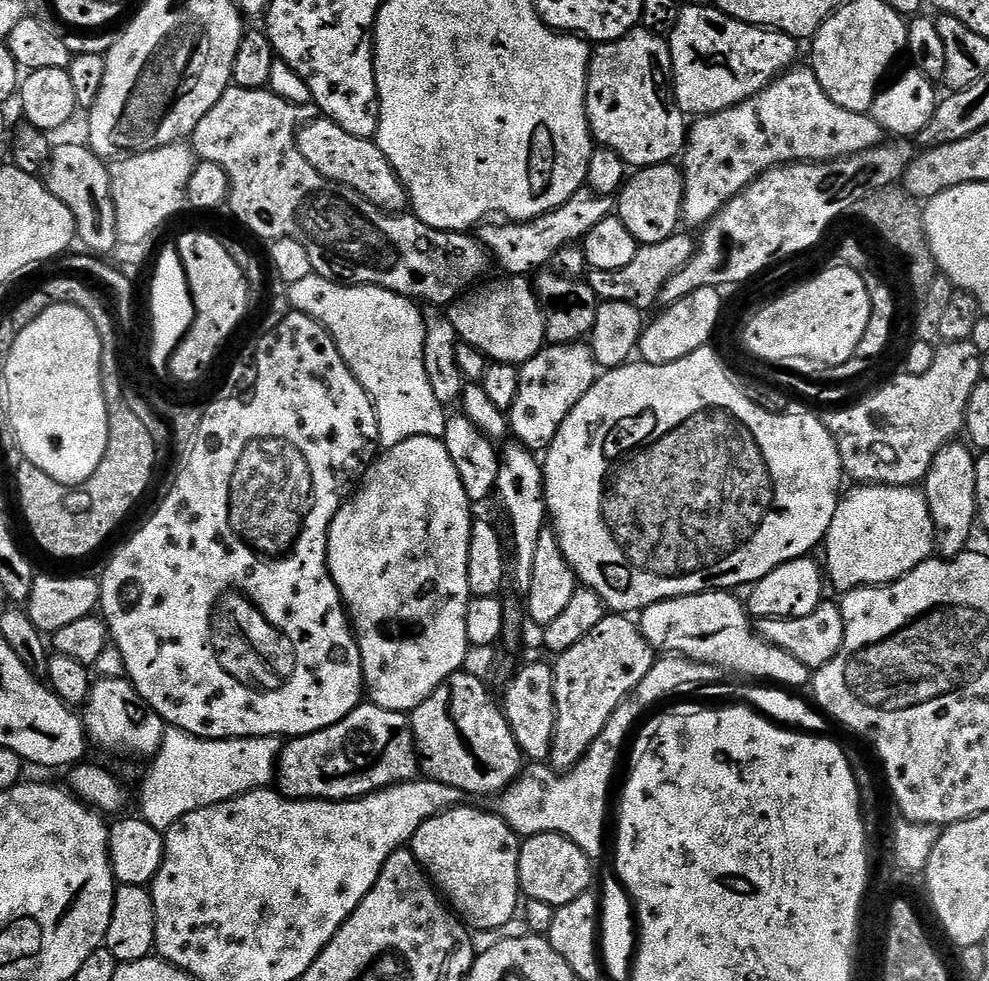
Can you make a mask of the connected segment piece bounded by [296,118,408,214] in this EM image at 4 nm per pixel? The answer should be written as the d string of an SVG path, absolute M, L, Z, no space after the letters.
M316 118L305 123L296 134L296 145L302 150L302 158L325 176L332 184L344 184L374 206L389 214L400 214L408 204L408 194L390 166L386 154L376 145L375 139L358 138L342 126L327 118Z

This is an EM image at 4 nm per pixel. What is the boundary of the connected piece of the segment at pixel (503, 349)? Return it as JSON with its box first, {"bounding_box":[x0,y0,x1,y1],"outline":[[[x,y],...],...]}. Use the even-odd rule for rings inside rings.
{"bounding_box":[446,274,546,366],"outline":[[[504,274],[501,280],[481,283],[447,305],[446,315],[457,337],[477,348],[489,361],[519,366],[546,347],[544,310],[533,281],[524,276]]]}

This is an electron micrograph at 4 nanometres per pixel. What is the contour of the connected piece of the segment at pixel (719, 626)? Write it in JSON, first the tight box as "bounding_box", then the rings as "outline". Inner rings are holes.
{"bounding_box":[639,590,810,690],"outline":[[[728,590],[703,592],[693,596],[679,596],[677,600],[663,600],[639,613],[641,634],[660,654],[679,654],[706,664],[713,669],[725,668],[740,676],[753,676],[756,682],[771,682],[788,690],[800,690],[809,683],[810,669],[798,658],[786,654],[778,646],[769,644],[754,627],[741,597]]]}

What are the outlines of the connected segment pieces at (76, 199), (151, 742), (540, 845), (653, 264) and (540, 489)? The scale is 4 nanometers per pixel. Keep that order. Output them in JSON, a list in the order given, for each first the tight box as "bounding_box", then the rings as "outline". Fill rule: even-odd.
[{"bounding_box":[46,143,118,254],"outline":[[[87,143],[60,144],[51,149],[46,164],[46,183],[50,194],[70,210],[76,223],[79,243],[84,243],[89,253],[104,254],[118,248],[116,239],[116,211],[110,190],[109,165],[88,147]]]},{"bounding_box":[82,676,164,757],"outline":[[[124,676],[100,678],[93,683],[87,704],[82,708],[84,731],[91,743],[105,744],[124,756],[155,757],[162,746],[164,719],[138,694],[138,690]]]},{"bounding_box":[518,834,593,910],"outline":[[[538,834],[527,837],[520,845],[518,878],[520,891],[528,900],[546,902],[553,910],[574,902],[574,898],[589,891],[592,884],[593,861],[574,842],[558,834]]]},{"bounding_box":[590,234,697,310],"outline":[[[683,234],[666,238],[662,242],[639,245],[630,261],[630,266],[622,266],[622,270],[606,270],[605,272],[593,271],[590,277],[592,289],[596,291],[601,301],[626,302],[641,310],[647,310],[653,303],[660,299],[662,286],[670,282],[690,262],[696,253],[697,241]]]},{"bounding_box":[494,442,548,590],"outline":[[[519,442],[511,443],[505,443],[505,448],[499,453],[500,469],[494,492],[500,495],[500,504],[508,519],[511,583],[513,580],[520,590],[527,590],[530,578],[534,576],[534,554],[538,551],[538,538],[542,538],[548,520],[548,507],[544,501],[544,469],[537,453],[531,452]]]}]

